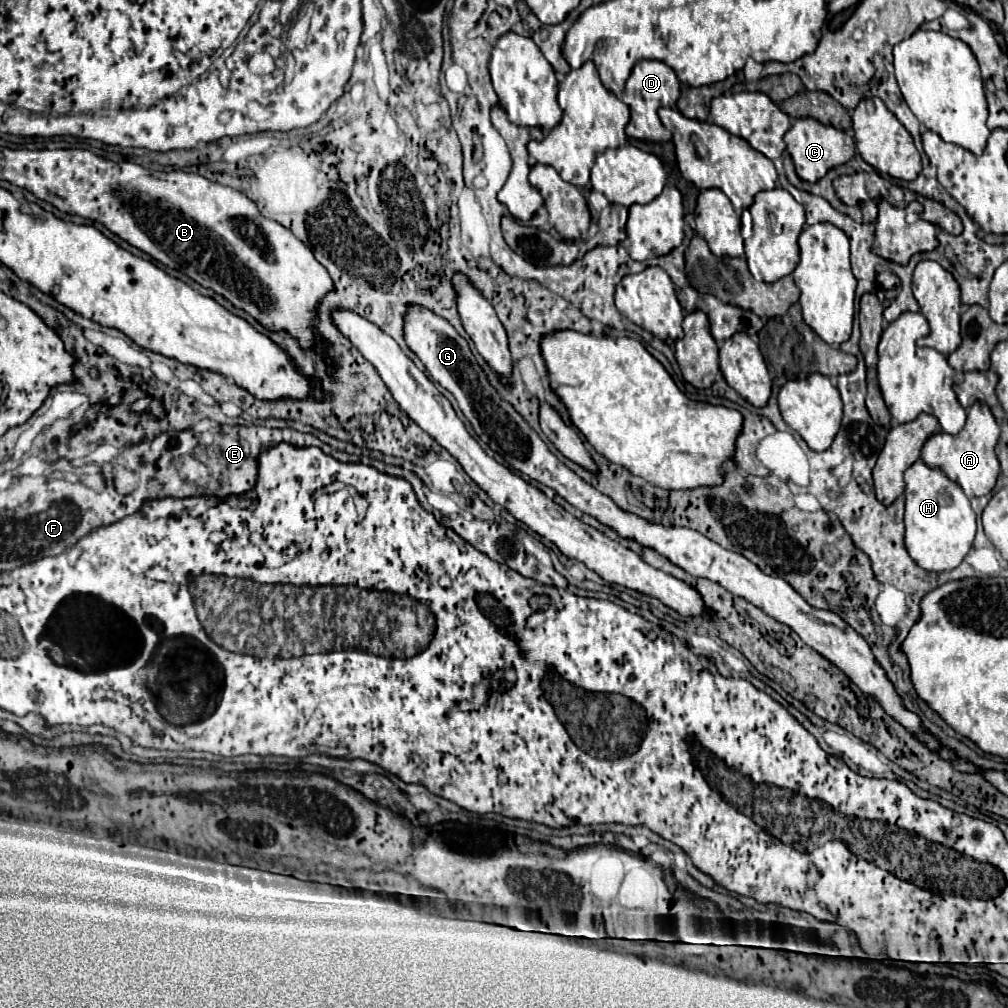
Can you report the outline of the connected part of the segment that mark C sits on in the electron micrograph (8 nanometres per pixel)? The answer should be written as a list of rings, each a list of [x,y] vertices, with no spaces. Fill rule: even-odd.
[[[797,119],[793,127],[785,133],[785,143],[795,163],[797,175],[809,183],[819,181],[821,177],[825,177],[829,169],[847,163],[855,155],[855,141],[851,135],[831,125],[823,125],[815,119]]]

